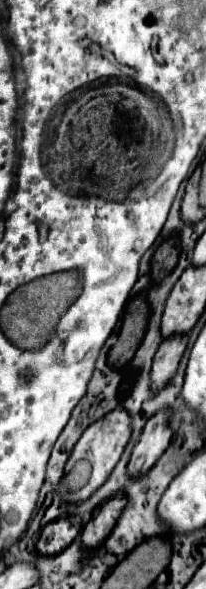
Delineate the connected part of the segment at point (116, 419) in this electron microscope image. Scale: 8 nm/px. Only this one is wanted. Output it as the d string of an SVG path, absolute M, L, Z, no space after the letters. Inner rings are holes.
M115 409L115 411L107 413L103 419L95 421L93 425L89 425L89 427L83 431L81 439L77 441L77 445L73 447L73 451L71 451L69 459L67 459L67 467L73 465L73 463L79 461L79 459L87 459L87 461L91 463L91 467L93 467L91 479L89 479L89 483L87 483L83 489L79 489L77 493L69 493L67 497L63 497L63 501L65 501L65 503L81 503L81 501L87 501L87 499L107 481L107 477L111 475L111 471L113 471L113 467L117 465L117 461L119 461L119 457L121 457L121 453L123 453L123 449L125 449L129 437L131 437L131 421L129 421L127 411L117 411L117 409Z

